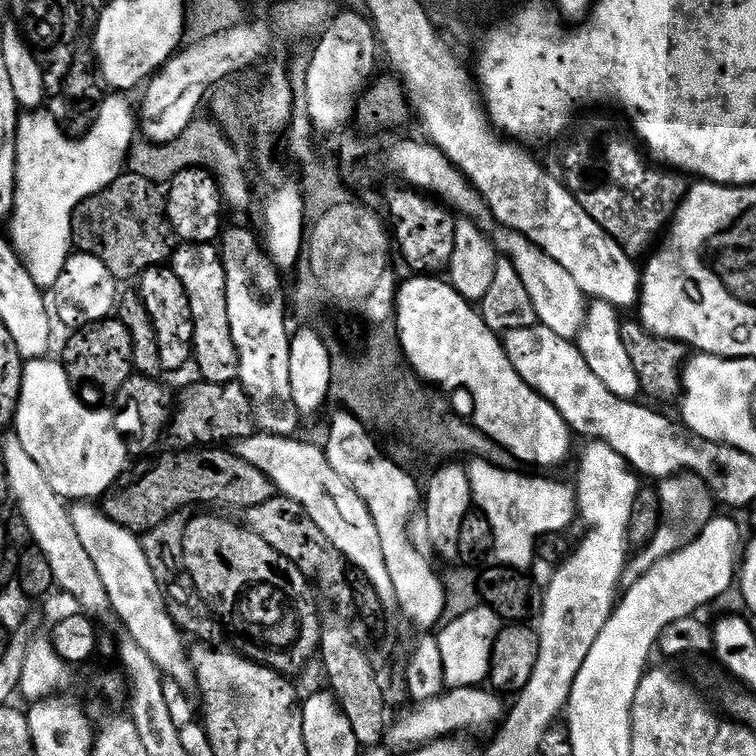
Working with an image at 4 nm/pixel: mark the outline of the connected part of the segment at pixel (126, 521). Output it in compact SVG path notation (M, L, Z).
M184 446L179 450L180 452L164 452L152 465L144 464L141 468L136 468L132 472L132 477L129 480L121 479L119 482L113 483L102 496L102 511L108 515L108 517L114 522L118 522L122 527L130 529L131 532L137 534L143 534L148 531L149 528L158 526L158 522L162 522L170 514L179 512L181 510L187 509L189 506L187 504L204 504L200 506L212 506L208 504L221 504L224 508L237 508L237 510L243 510L249 508L250 506L258 506L258 502L266 502L266 498L270 498L274 495L274 487L270 477L267 477L262 470L258 470L258 467L252 466L250 462L246 459L239 457L236 452L229 450L224 446Z

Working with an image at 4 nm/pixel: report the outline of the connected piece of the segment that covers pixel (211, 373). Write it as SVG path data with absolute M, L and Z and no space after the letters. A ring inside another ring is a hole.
M180 242L173 247L170 267L178 274L182 290L186 290L188 312L192 315L192 356L199 375L210 382L227 384L237 379L237 359L231 341L230 323L226 314L226 278L221 249L215 243L190 244Z

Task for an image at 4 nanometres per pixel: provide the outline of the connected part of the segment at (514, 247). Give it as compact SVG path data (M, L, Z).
M501 227L499 231L494 236L495 247L512 261L514 270L518 270L522 286L526 286L526 294L530 294L530 302L534 302L537 321L554 330L554 334L572 340L584 324L586 311L586 297L578 282L574 282L574 278L570 278L570 274L562 266L558 266L554 258L545 254L538 245L529 242L520 232L506 227Z

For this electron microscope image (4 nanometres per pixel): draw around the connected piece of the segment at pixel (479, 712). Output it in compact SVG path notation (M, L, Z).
M484 686L449 687L432 700L417 703L412 706L409 712L402 713L393 724L391 721L390 727L386 732L387 739L389 740L390 738L398 747L406 747L405 749L407 749L409 746L427 744L430 740L438 740L451 737L453 734L460 734L456 732L462 731L463 728L484 728L487 724L492 723L495 725L502 716L500 700L496 697L499 695L487 687L485 688Z

